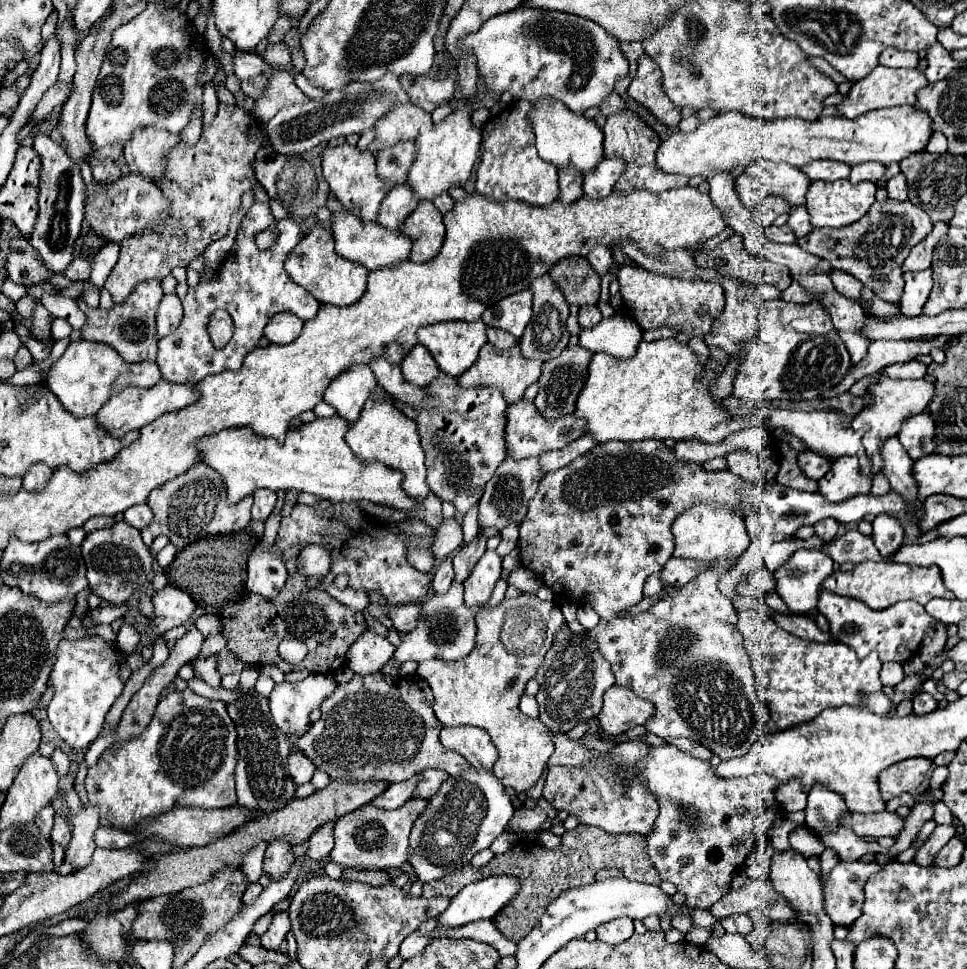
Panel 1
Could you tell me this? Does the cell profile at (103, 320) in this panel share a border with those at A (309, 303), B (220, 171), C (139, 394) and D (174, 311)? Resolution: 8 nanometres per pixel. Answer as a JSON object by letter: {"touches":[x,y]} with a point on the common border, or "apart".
{"A":{"touches":[156,349]},"B":{"touches":[136,287]},"C":"apart","D":{"touches":[155,316]}}

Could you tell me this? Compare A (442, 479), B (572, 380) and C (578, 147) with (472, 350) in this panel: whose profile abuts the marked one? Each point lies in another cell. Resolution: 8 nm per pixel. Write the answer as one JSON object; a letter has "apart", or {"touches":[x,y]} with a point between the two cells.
{"A":{"touches":[448,374]},"B":"apart","C":"apart"}

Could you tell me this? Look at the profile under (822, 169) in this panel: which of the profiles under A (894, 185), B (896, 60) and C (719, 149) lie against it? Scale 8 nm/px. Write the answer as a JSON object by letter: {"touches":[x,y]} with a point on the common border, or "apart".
{"A":"apart","B":"apart","C":{"touches":[827,158]}}

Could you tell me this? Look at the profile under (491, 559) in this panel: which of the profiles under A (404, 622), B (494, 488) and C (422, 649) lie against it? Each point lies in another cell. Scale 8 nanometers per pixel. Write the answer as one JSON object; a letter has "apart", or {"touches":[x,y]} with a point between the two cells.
{"A":"apart","B":"apart","C":{"touches":[464,601]}}

